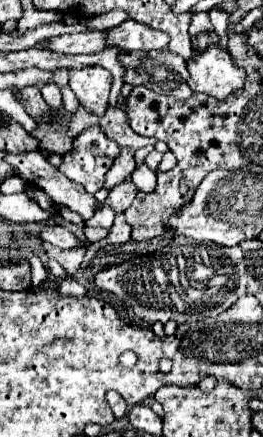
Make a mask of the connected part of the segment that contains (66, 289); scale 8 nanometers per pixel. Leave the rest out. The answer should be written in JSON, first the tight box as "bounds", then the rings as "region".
{"bounds":[61,279,87,295],"region":[[[65,279],[61,281],[61,295],[87,295],[87,287],[75,279]]]}

